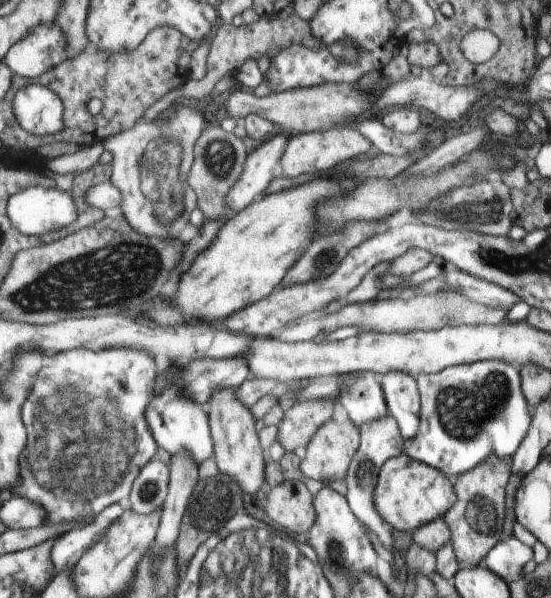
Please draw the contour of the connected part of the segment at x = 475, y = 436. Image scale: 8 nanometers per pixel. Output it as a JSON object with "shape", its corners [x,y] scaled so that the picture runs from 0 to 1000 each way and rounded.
{"shape":[[[871,602],[820,612],[795,624],[759,627],[755,637],[764,664],[762,707],[755,727],[733,734],[733,758],[791,784],[806,786],[824,801],[829,794],[868,781],[886,764],[926,768],[944,749],[964,711],[958,677],[947,661],[949,654],[944,654],[944,629],[929,609],[911,602]]]}

